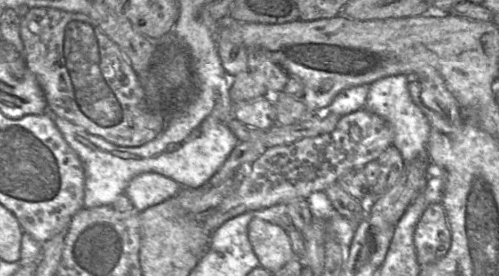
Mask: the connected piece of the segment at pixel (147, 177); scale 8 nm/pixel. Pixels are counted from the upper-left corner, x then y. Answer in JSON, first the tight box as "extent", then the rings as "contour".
{"extent":[125,172,183,212],"contour":[[[146,172],[136,175],[128,184],[125,194],[137,212],[174,197],[183,187],[172,179],[158,173]]]}

